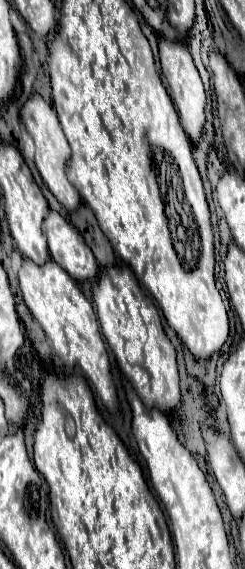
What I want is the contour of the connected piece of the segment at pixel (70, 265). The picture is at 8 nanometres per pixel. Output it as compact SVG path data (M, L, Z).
M49 211L43 221L43 233L49 241L51 259L61 265L75 281L91 281L97 275L97 261L77 229L57 211Z

